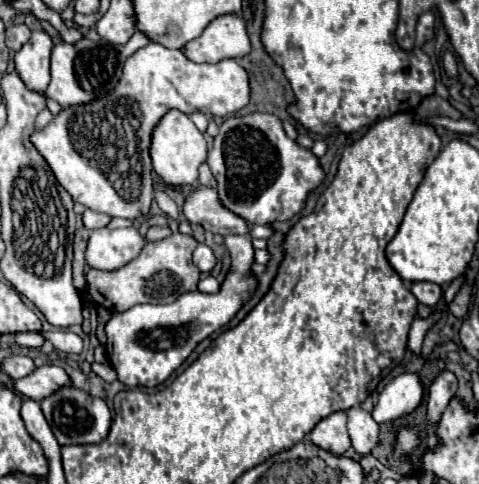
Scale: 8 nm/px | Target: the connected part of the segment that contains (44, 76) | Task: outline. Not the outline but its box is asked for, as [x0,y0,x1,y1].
[14,30,52,98]

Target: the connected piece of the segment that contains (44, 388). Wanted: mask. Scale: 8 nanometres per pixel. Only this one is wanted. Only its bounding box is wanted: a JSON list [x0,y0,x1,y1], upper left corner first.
[14,364,72,400]

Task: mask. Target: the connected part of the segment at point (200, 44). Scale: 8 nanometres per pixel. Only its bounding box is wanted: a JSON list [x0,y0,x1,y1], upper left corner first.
[184,14,250,62]

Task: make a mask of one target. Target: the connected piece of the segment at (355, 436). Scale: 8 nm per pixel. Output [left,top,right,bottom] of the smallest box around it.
[348,406,378,456]

